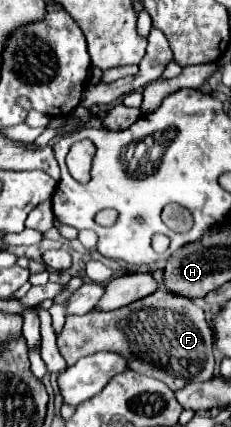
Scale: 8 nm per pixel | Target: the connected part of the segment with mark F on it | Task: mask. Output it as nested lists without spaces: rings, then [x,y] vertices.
[[[158,287],[152,295],[114,311],[68,315],[56,343],[68,365],[100,351],[114,351],[128,359],[128,369],[160,379],[172,391],[194,381],[208,381],[214,375],[214,337],[204,319],[204,311],[192,299],[172,295],[164,287]]]

